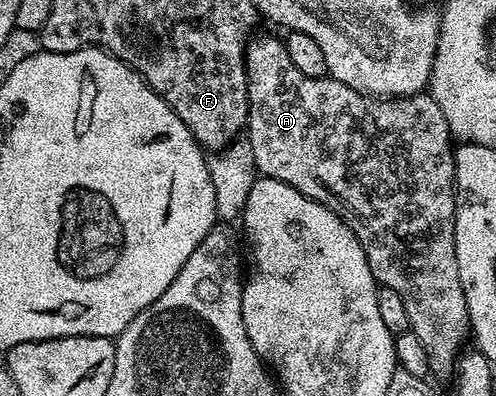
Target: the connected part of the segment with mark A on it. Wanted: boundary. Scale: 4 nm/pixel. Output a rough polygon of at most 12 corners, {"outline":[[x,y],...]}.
{"outline":[[254,35],[254,169],[327,206],[430,375],[469,311],[455,137]]}

